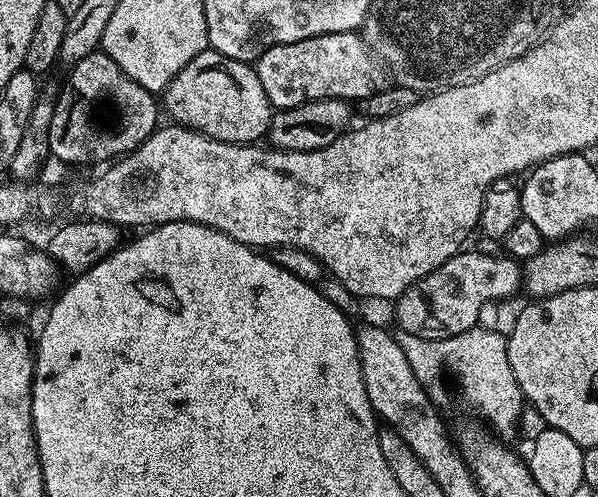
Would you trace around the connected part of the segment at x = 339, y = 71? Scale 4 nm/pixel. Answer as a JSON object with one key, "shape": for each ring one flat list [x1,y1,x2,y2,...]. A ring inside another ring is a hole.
{"shape":[[343,31,306,37,293,43,279,43,262,52,259,59,255,60,254,66,258,73,258,81,262,81,262,89,266,89,266,97,271,101,273,108,283,109,297,107,315,99,359,101,370,97,378,89,376,67,372,62,374,56,364,44,363,38,356,31]]}

